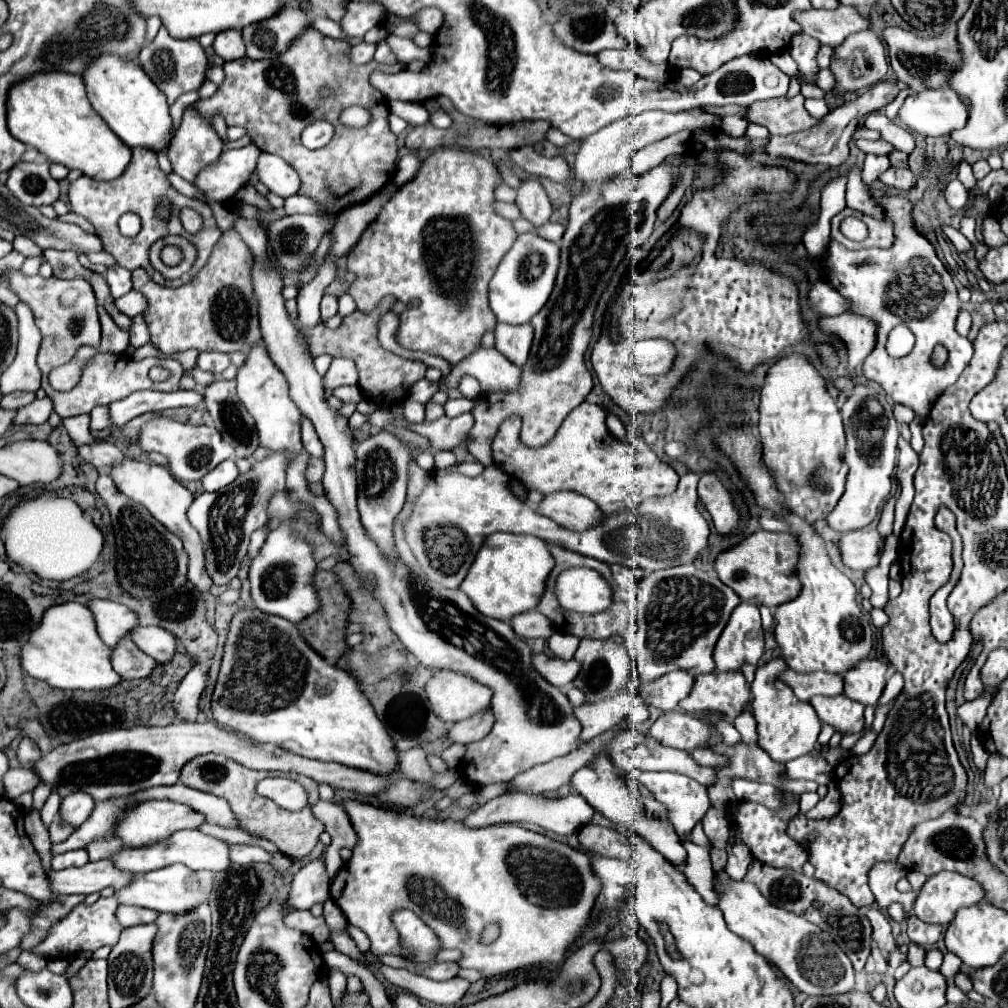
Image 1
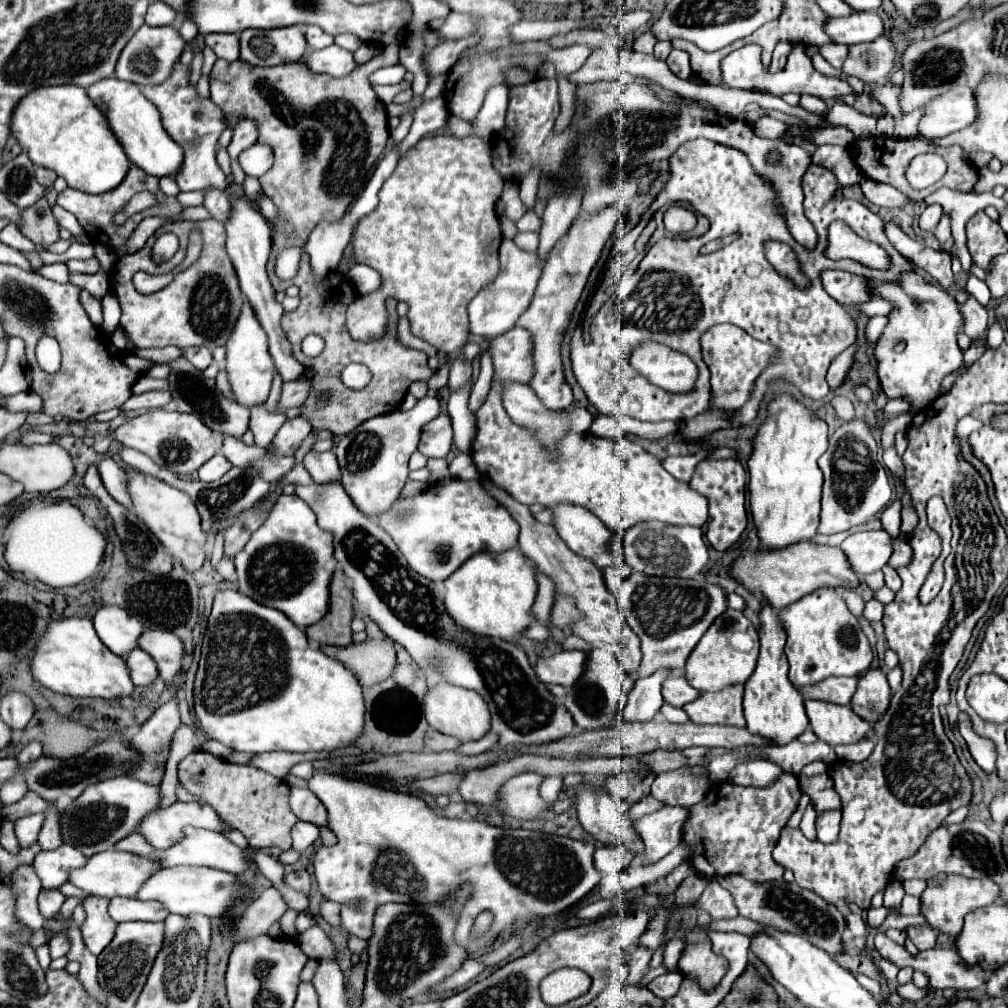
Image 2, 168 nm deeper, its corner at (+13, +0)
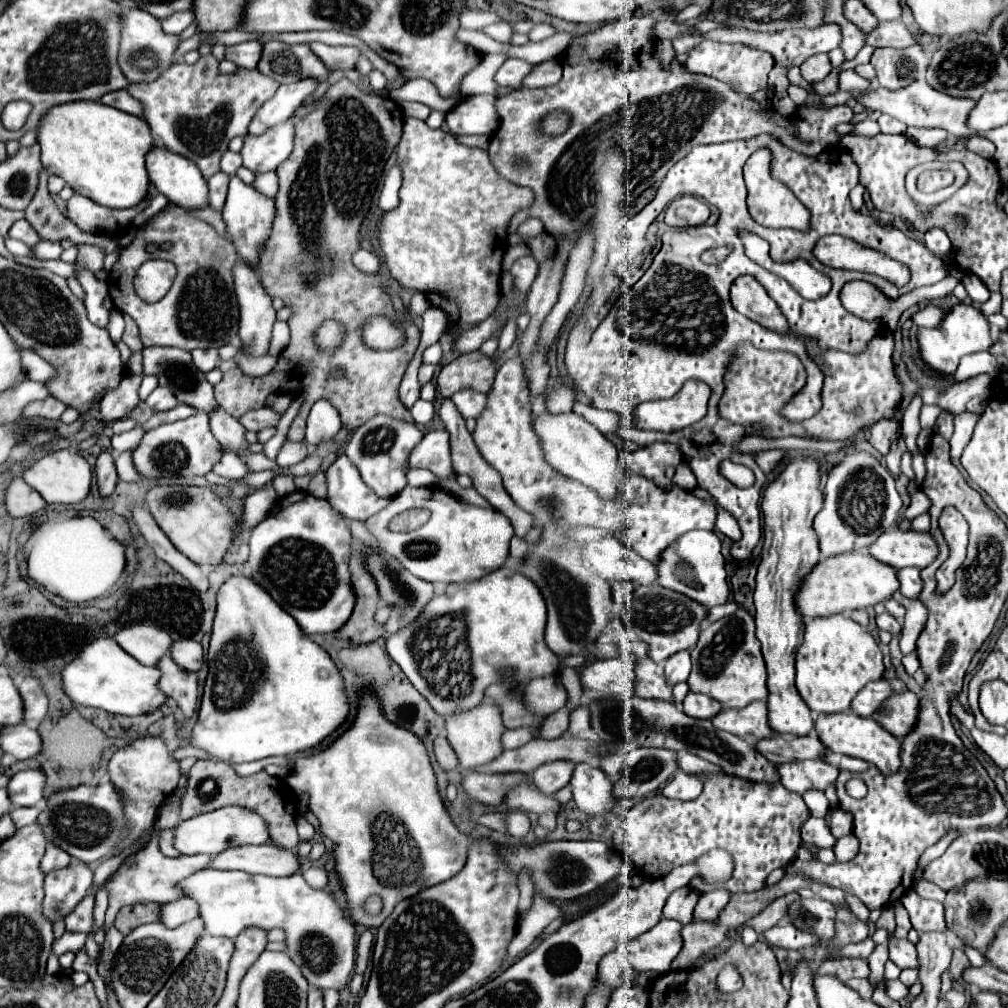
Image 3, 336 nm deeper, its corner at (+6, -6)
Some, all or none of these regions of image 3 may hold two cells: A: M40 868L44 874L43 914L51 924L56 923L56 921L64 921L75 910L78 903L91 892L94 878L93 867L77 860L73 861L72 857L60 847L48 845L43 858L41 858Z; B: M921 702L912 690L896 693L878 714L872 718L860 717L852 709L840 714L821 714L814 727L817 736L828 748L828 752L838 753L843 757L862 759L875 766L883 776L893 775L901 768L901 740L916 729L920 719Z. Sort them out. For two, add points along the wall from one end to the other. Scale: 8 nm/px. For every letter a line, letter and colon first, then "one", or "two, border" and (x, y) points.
A: two, border (72, 861), (60, 869), (51, 870), (44, 876)
B: two, border (871, 718), (875, 719), (900, 740)

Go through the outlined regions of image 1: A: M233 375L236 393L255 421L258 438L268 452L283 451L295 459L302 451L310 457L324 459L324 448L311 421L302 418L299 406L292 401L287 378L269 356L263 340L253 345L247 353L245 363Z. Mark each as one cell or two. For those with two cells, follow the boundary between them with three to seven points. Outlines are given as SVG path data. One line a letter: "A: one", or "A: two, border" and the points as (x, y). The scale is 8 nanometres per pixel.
A: two, border (302, 418), (300, 420), (300, 437), (303, 450)

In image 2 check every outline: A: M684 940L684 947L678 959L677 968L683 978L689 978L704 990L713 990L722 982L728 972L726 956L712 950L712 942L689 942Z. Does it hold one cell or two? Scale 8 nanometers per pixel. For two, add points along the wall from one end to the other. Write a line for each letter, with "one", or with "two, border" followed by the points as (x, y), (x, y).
A: one

